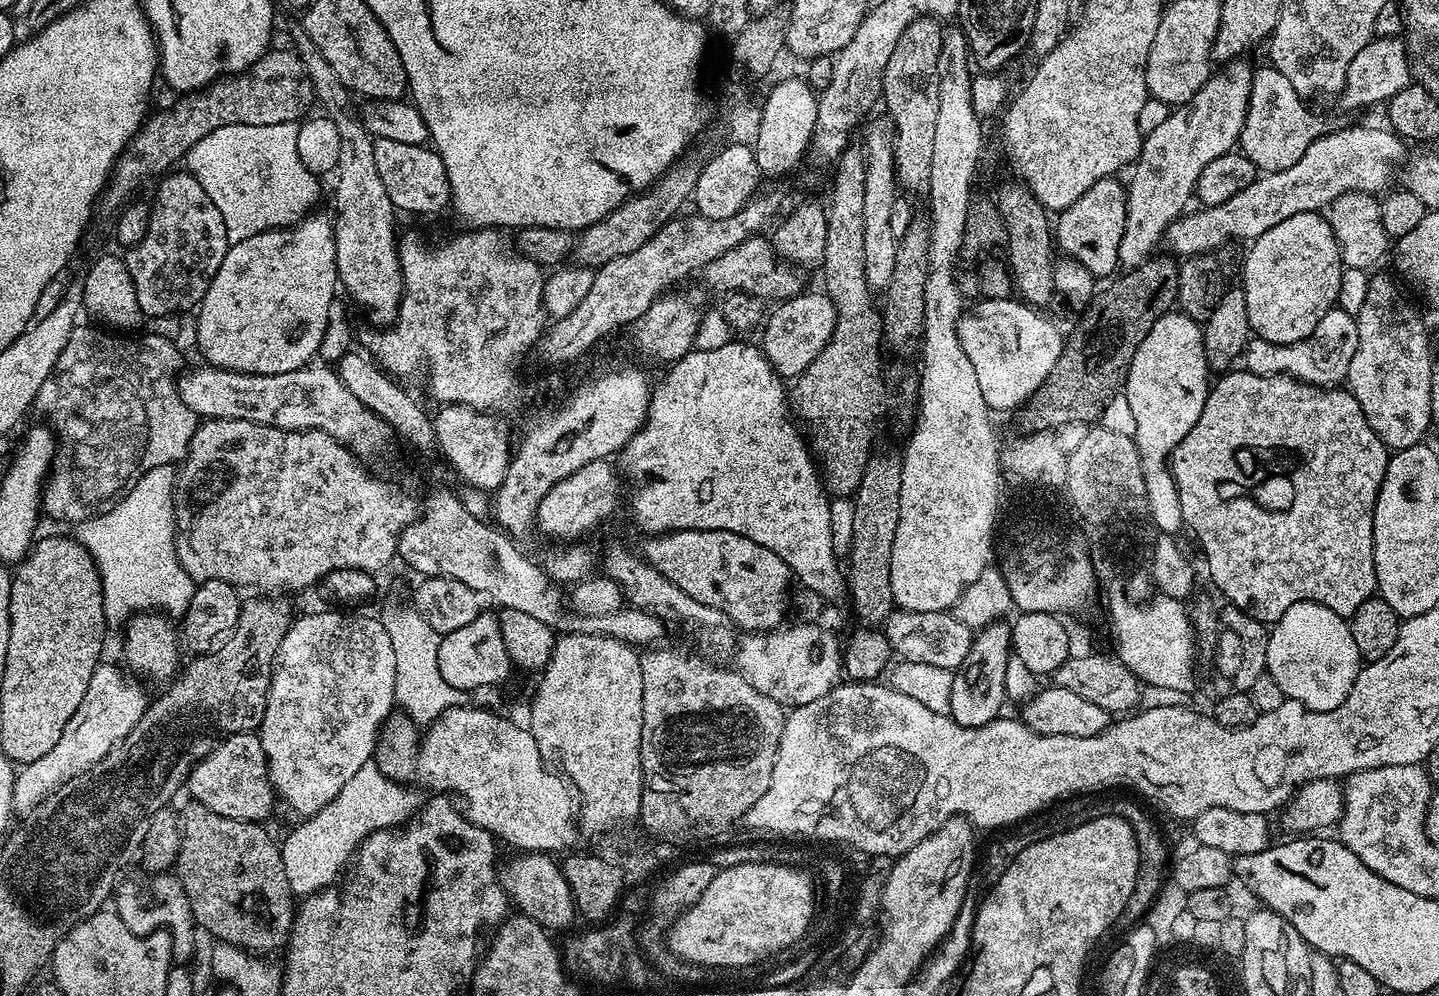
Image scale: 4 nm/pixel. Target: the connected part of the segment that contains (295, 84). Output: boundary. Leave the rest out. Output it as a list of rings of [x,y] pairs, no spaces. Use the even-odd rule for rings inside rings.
[[[287,48],[269,50],[264,56],[258,58],[246,69],[237,72],[235,75],[221,76],[207,87],[189,92],[176,98],[169,108],[164,108],[161,112],[153,111],[140,125],[139,132],[134,139],[125,146],[122,154],[116,159],[116,165],[112,168],[112,174],[108,178],[105,192],[100,200],[100,208],[111,214],[119,213],[125,204],[129,203],[132,191],[139,186],[143,180],[148,180],[151,176],[159,177],[167,173],[169,169],[187,157],[188,152],[194,146],[194,142],[200,142],[214,130],[222,126],[231,124],[241,124],[242,126],[274,126],[275,124],[291,124],[297,118],[303,117],[308,107],[314,102],[312,81],[304,74],[302,62],[296,51]]]

